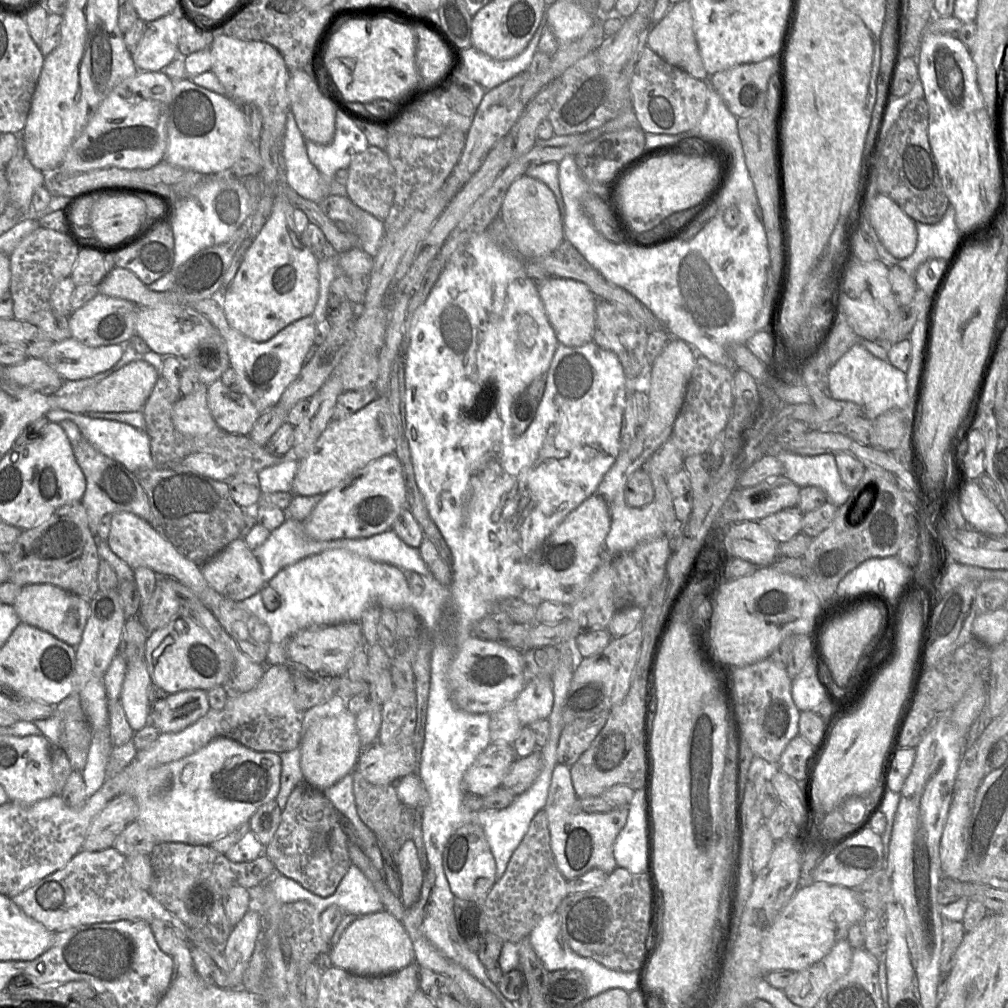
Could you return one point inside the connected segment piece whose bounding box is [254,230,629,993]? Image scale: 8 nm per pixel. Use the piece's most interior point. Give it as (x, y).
(481, 337)

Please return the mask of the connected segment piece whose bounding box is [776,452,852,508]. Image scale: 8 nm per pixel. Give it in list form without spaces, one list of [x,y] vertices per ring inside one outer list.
[[[782,452],[776,456],[783,465],[783,475],[800,488],[807,486],[821,488],[827,496],[827,502],[838,508],[850,496],[852,490],[841,480],[835,454],[803,456],[791,452]]]

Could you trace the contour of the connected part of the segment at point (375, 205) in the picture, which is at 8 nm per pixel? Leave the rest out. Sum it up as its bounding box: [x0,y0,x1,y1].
[345,146,395,221]

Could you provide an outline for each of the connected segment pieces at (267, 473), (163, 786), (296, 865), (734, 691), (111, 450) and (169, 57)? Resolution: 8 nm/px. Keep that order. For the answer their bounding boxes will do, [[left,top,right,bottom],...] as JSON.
[[258,458,298,492],[126,737,281,846],[263,781,352,897],[722,658,800,764],[45,409,179,472],[131,12,179,71]]

